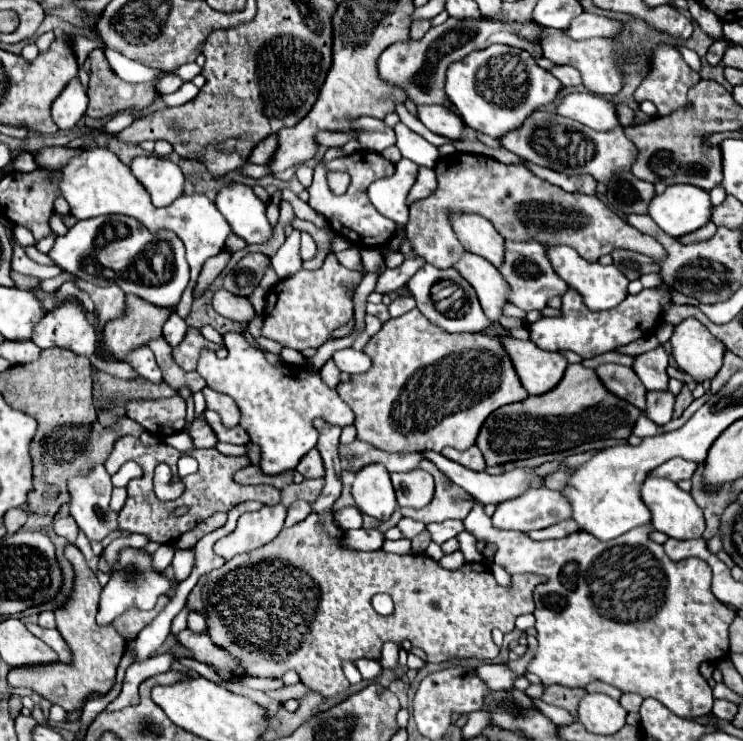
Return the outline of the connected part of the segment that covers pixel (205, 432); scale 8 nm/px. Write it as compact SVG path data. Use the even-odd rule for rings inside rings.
M196 418L190 426L190 436L194 440L196 448L214 448L218 444L216 434L210 430L210 424L206 422L206 418Z

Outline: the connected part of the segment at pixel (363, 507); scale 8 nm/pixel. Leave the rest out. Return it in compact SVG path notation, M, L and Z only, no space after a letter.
M370 464L356 472L352 496L360 512L378 520L388 520L396 508L396 496L390 474L382 464Z

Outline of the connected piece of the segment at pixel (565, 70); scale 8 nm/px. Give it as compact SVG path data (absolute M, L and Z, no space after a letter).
M556 66L550 70L564 86L580 86L582 84L582 76L578 74L578 70L574 70L572 66Z

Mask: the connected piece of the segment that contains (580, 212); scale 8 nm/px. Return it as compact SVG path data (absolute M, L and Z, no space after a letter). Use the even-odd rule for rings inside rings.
M456 152L440 158L434 172L438 178L438 188L428 198L422 198L410 206L410 222L406 224L406 234L412 240L414 252L432 266L450 268L458 262L458 256L466 254L450 226L450 214L458 212L482 214L506 240L534 240L546 248L566 244L576 248L578 254L590 262L610 254L614 248L634 250L654 260L664 256L662 246L654 238L638 234L638 230L614 214L596 196L566 192L534 176L522 162L502 164L490 156Z

